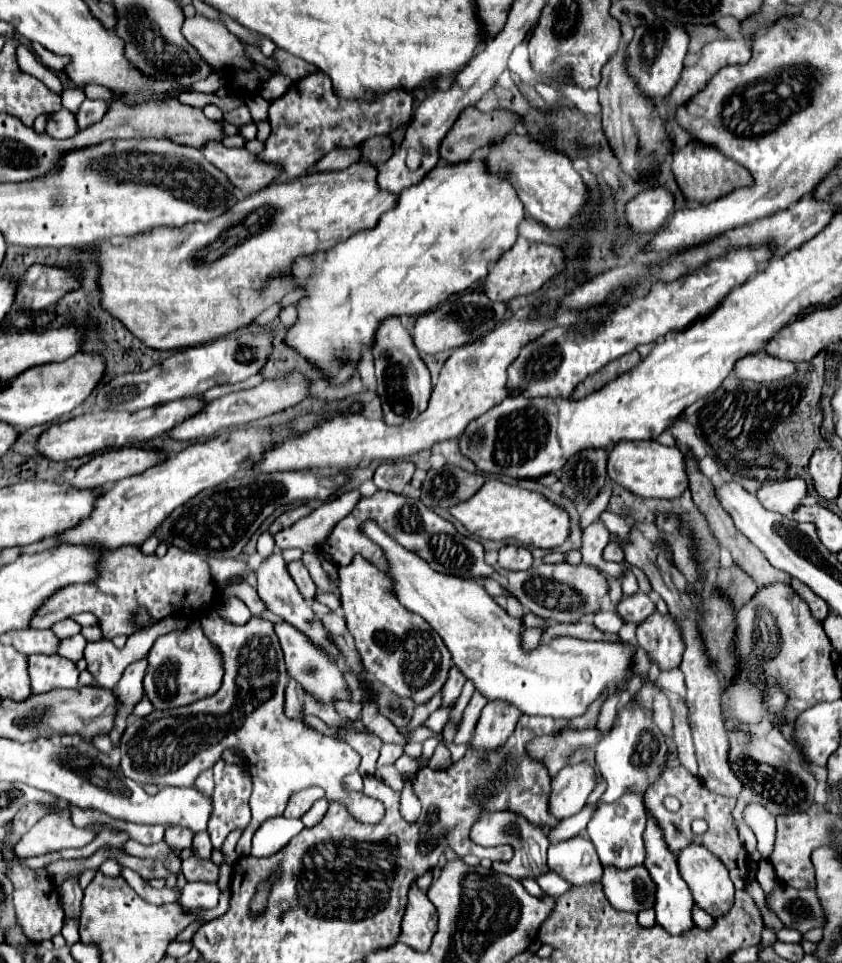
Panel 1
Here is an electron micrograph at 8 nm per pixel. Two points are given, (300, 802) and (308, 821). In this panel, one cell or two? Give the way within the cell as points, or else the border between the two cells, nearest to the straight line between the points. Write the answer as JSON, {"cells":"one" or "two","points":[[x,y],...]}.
{"cells":"two","points":[[300,819],[309,811],[315,801],[326,798]]}

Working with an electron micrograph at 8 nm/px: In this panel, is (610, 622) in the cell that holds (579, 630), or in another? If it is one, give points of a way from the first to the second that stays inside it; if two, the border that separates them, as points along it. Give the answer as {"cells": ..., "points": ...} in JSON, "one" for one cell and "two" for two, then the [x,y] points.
{"cells":"two","points":[[590,620],[592,624],[595,625],[597,629],[599,629],[599,631],[602,631],[603,633],[606,633],[608,635],[617,634]]}

